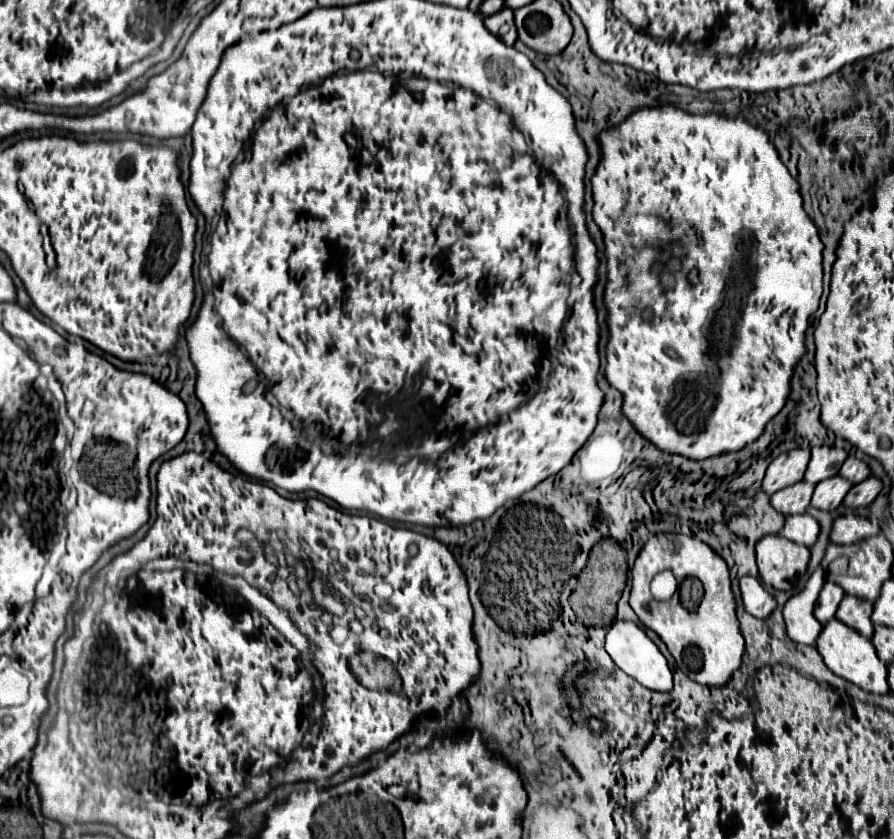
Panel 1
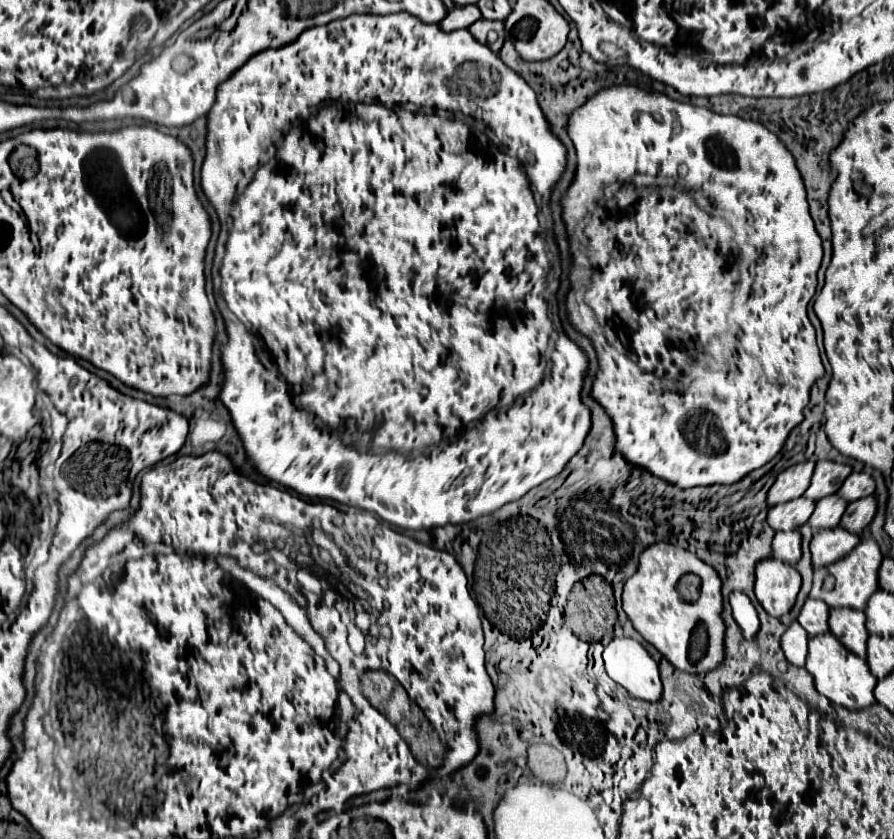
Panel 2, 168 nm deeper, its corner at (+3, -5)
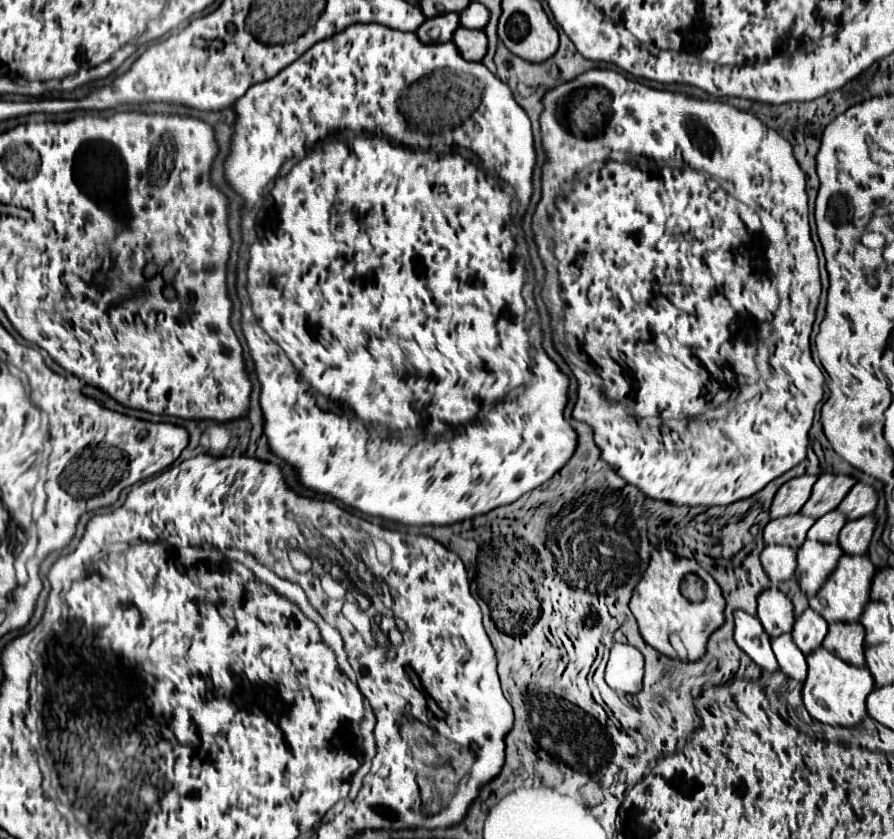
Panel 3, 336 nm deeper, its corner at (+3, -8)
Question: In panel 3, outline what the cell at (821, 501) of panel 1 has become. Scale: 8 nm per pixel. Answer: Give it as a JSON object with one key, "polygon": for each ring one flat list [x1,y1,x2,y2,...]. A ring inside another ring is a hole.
{"polygon":[[838,509,830,511,828,515,816,519,816,523,808,531,808,539,822,541,822,543,836,543,844,523,846,523,846,517]]}

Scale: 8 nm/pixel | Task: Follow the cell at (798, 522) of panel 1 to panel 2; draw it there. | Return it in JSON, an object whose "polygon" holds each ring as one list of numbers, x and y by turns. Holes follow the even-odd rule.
{"polygon":[[794,530,794,532,776,532,776,536,772,540,772,556,776,560,784,562,784,564,794,566,802,556,800,542,802,542,802,536,800,536,798,530]]}

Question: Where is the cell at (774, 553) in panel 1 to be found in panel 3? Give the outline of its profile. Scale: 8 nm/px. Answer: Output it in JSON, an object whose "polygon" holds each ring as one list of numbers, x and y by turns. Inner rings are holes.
{"polygon":[[770,587,762,595,758,595,758,619,762,621,766,633,774,639,782,633,792,631,794,605,786,593]]}

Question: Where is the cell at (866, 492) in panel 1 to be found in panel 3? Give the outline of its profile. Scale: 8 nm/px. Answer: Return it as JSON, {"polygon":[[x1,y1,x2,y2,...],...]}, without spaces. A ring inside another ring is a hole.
{"polygon":[[872,515,846,521,846,525,840,531,840,541,838,541,842,551,848,555,864,555,868,551,874,527,876,527,876,519]]}

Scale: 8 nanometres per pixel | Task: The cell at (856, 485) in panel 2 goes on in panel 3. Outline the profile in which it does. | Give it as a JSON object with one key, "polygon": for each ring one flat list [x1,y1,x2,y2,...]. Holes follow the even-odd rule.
{"polygon":[[856,483,842,499,838,509,846,515,846,519,858,519,862,515,872,515,876,503,878,503,876,491,866,483]]}

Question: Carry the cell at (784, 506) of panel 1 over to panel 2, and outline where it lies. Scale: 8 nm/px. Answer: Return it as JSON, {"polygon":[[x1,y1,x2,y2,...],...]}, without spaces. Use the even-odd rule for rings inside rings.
{"polygon":[[800,496,798,500,790,500,786,504,774,506,768,512,768,524,772,526,774,532,788,532,788,530,798,530,802,524,808,522,808,518,812,516,816,504,804,496]]}

